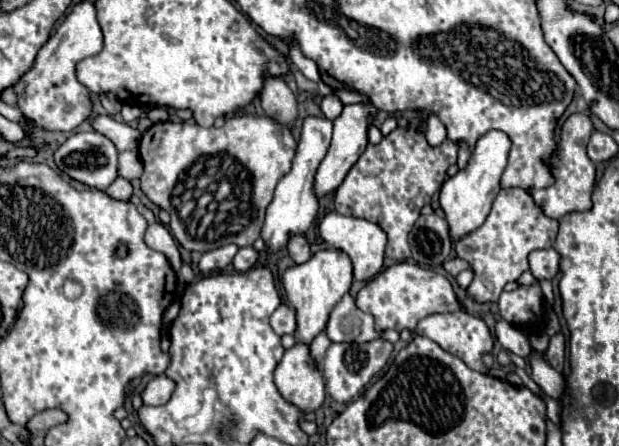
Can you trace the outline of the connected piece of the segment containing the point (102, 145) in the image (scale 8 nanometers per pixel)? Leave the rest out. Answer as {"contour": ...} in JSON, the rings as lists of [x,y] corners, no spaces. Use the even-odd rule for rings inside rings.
{"contour":[[[87,131],[87,133],[73,133],[55,153],[55,163],[57,167],[67,173],[69,177],[89,185],[89,187],[95,187],[95,189],[101,189],[105,191],[115,179],[117,179],[117,149],[115,145],[103,137],[101,133],[97,131]]]}

